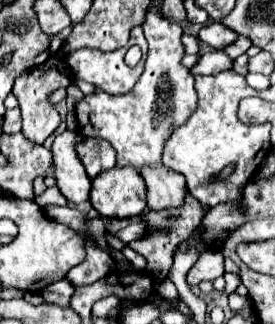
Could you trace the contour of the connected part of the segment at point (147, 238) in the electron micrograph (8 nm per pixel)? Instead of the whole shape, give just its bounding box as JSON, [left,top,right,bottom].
[129,190,209,280]

